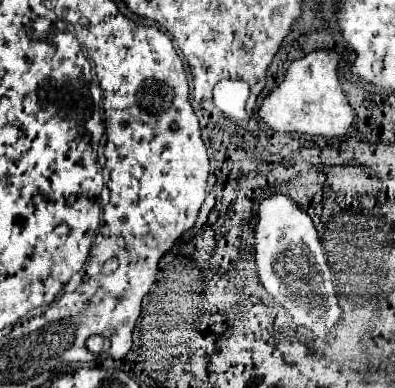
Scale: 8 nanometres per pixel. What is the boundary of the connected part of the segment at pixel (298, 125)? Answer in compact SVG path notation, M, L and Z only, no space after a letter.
M317 49L287 69L285 79L275 87L259 107L257 115L275 133L305 133L323 137L341 137L353 123L353 111L339 81L341 53L333 49Z

